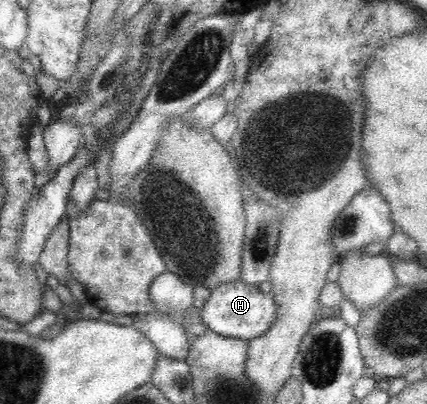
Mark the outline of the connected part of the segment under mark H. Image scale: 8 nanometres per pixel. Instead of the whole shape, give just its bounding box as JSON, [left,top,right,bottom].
[200,279,278,341]

